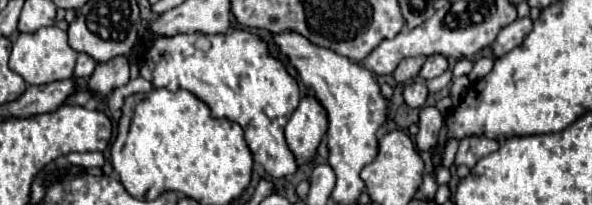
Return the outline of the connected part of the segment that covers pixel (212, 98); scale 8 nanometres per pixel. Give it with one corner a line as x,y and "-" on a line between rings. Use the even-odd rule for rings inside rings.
233,29
225,35
179,33
173,37
159,37
143,53
141,75
147,81
151,81
153,87
165,87
169,91
187,89
209,107
215,119
229,119
229,121
239,123
245,131
245,141
253,153
253,159
265,167
265,173
269,177
283,179
285,175
297,171
295,157
289,151
285,137
283,137
283,127
299,105
299,85
287,73
285,65
279,59
269,57
267,45
257,35
251,35
241,29

